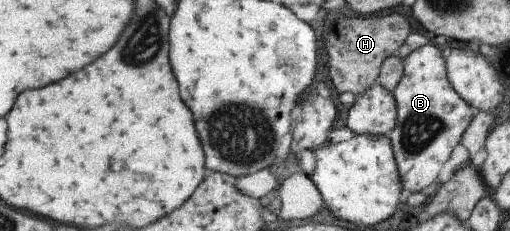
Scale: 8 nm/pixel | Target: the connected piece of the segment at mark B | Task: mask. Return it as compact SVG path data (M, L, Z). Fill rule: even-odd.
M424 43L401 57L402 75L392 91L396 123L386 136L396 160L403 195L406 196L426 189L436 180L440 167L448 161L473 116L470 106L450 87L444 56L437 46Z

